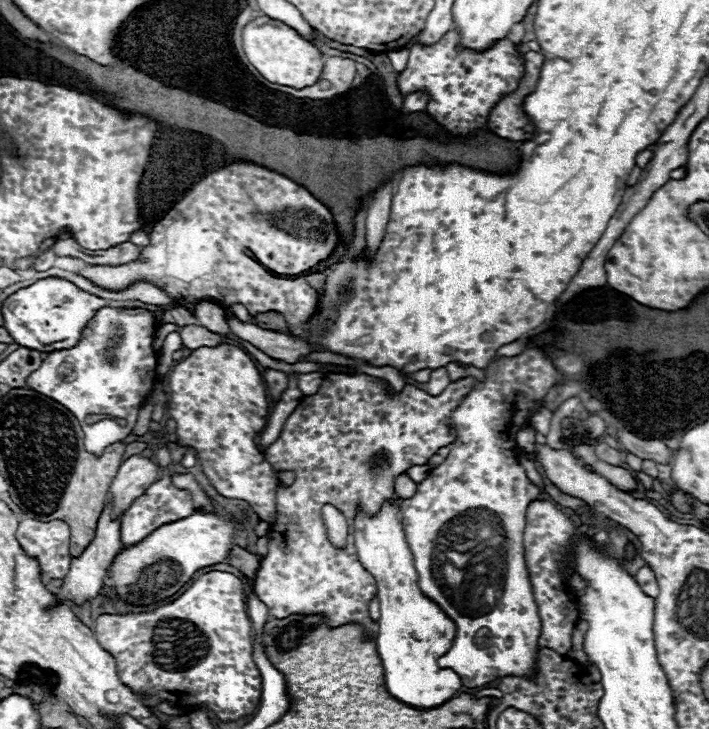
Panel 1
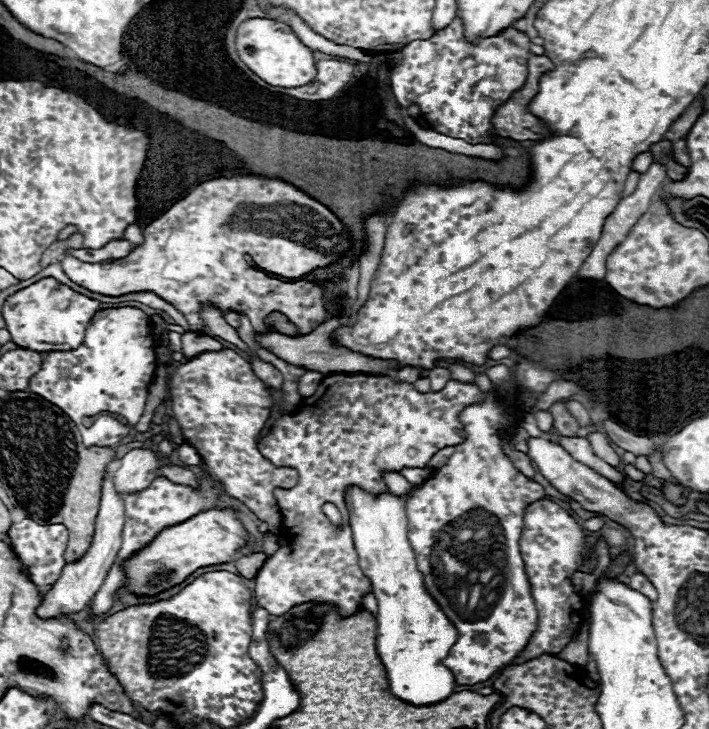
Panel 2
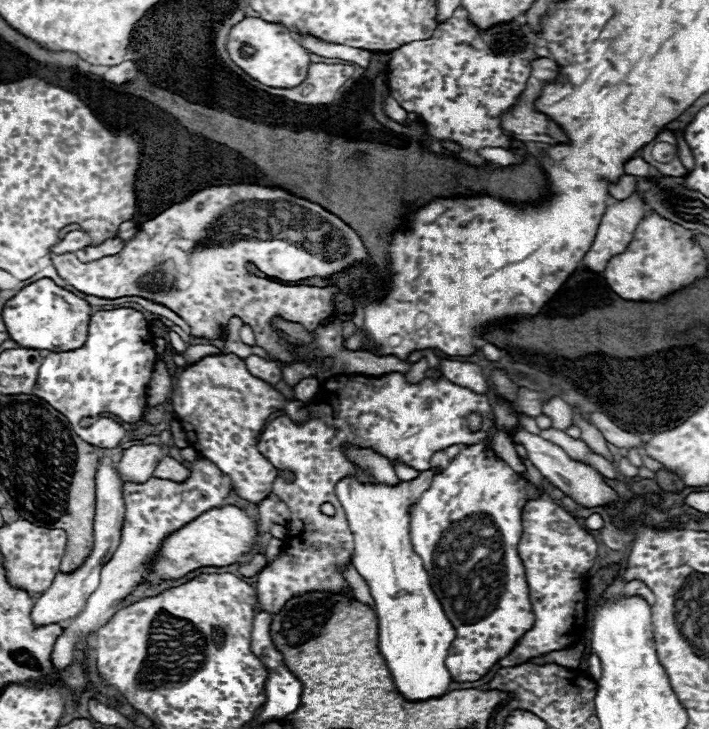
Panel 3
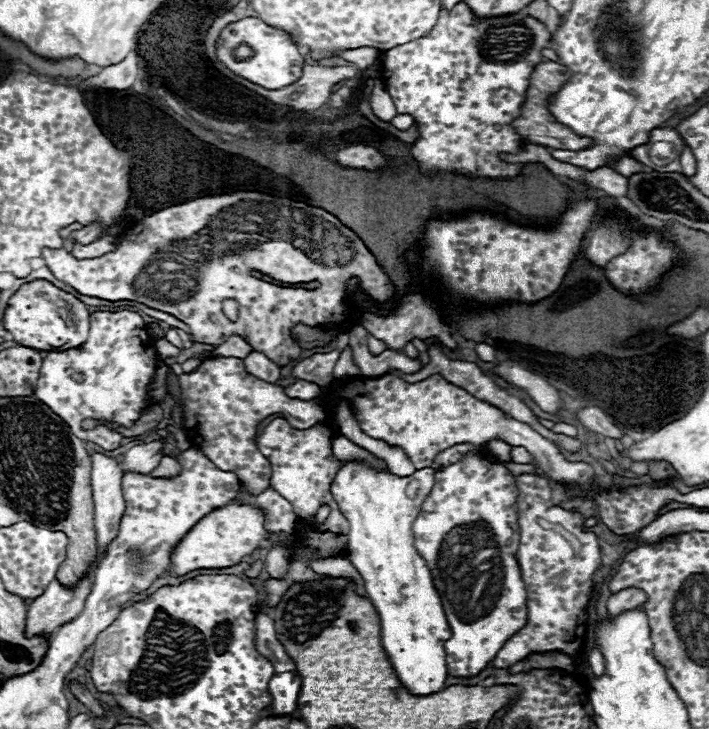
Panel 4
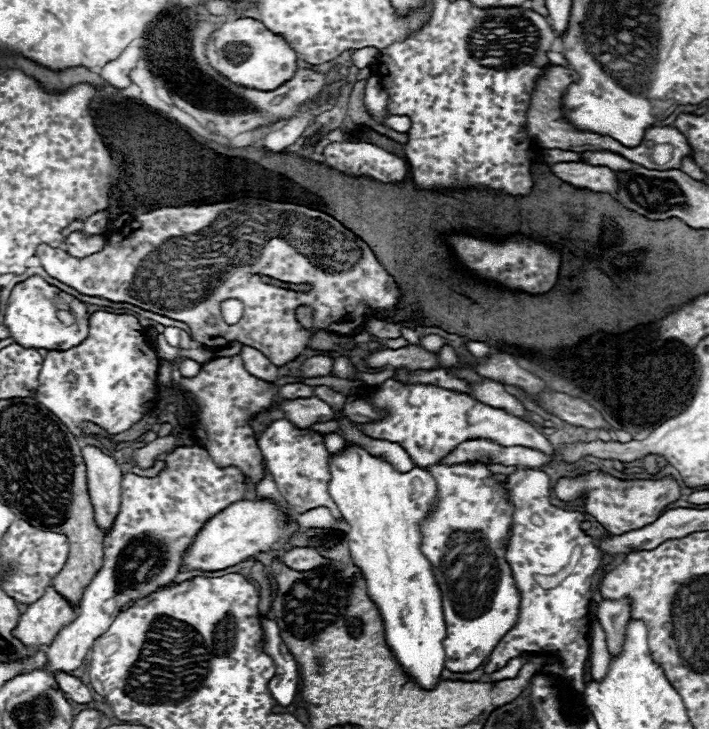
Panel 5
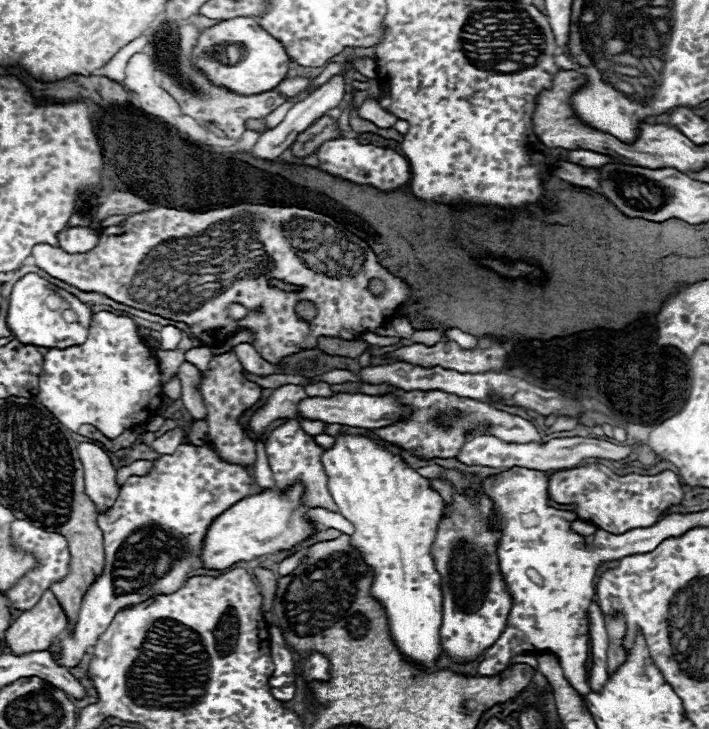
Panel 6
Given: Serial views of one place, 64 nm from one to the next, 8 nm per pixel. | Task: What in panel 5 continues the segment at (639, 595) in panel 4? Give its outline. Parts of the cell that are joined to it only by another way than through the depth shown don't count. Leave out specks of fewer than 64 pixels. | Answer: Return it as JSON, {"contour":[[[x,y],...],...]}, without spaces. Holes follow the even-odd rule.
{"contour":[[[606,600],[606,602],[600,602],[598,604],[598,618],[600,618],[602,628],[606,632],[606,642],[608,642],[610,656],[620,656],[622,646],[624,646],[626,622],[630,618],[628,600],[618,600],[618,602]]]}

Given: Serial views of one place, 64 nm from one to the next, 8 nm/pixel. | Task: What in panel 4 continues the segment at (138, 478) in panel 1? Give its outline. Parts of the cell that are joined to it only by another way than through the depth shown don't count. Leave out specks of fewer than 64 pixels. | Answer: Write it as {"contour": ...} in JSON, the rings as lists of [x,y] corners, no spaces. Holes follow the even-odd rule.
{"contour":[[[154,440],[150,444],[142,444],[142,446],[134,446],[128,450],[124,462],[120,464],[124,468],[124,472],[138,472],[138,474],[148,474],[150,470],[154,470],[160,462],[160,450],[164,448],[164,440]]]}

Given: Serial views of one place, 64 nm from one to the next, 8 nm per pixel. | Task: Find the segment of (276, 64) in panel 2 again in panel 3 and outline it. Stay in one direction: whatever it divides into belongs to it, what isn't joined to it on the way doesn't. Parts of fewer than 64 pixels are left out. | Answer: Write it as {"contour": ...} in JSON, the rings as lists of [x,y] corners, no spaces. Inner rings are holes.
{"contour":[[[244,18],[236,26],[232,26],[228,34],[228,54],[230,60],[242,68],[250,78],[270,86],[270,88],[292,88],[298,86],[310,66],[310,52],[306,52],[294,38],[288,28],[282,24],[270,24],[262,18]],[[242,46],[254,48],[250,56],[242,56]]]}

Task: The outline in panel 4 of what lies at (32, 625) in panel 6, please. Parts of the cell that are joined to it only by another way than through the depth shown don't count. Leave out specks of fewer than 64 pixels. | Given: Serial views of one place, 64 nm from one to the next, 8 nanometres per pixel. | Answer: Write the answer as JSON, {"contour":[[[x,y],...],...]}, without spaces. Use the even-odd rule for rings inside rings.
{"contour":[[[98,564],[92,568],[90,576],[84,578],[72,590],[68,590],[68,588],[60,586],[56,580],[52,580],[48,584],[46,592],[30,602],[28,612],[26,612],[24,636],[26,638],[44,636],[50,640],[62,624],[68,624],[70,620],[74,620],[84,608],[84,600],[94,582],[96,568],[98,568]]]}

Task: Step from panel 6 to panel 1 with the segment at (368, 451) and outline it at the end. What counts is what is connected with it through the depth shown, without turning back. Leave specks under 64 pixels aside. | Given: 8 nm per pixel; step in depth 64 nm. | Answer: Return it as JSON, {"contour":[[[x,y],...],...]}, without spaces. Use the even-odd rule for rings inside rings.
{"contour":[[[384,502],[374,516],[358,510],[354,518],[354,542],[360,564],[376,580],[376,598],[380,602],[376,648],[384,666],[386,690],[400,702],[424,710],[448,702],[458,694],[462,682],[456,672],[440,668],[438,658],[452,648],[456,626],[418,586],[418,572],[400,520],[400,504]]]}

